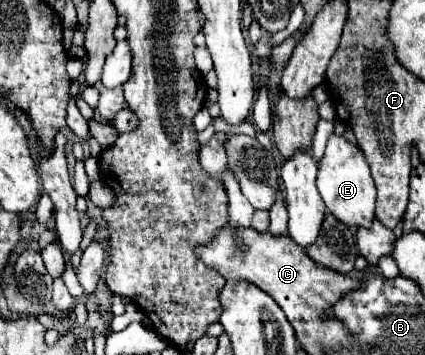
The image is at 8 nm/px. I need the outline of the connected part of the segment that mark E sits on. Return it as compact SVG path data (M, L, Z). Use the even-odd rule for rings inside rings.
M333 133L327 141L325 155L319 161L317 189L327 205L327 211L333 213L339 221L357 227L371 225L375 217L375 183L371 177L371 169L363 151L355 143L349 143L343 135Z

